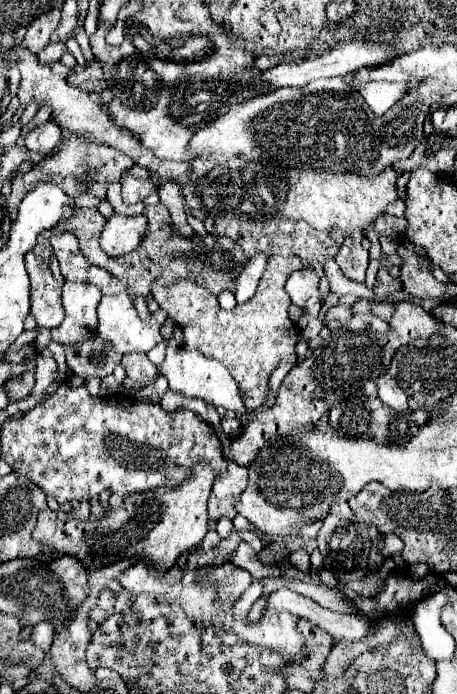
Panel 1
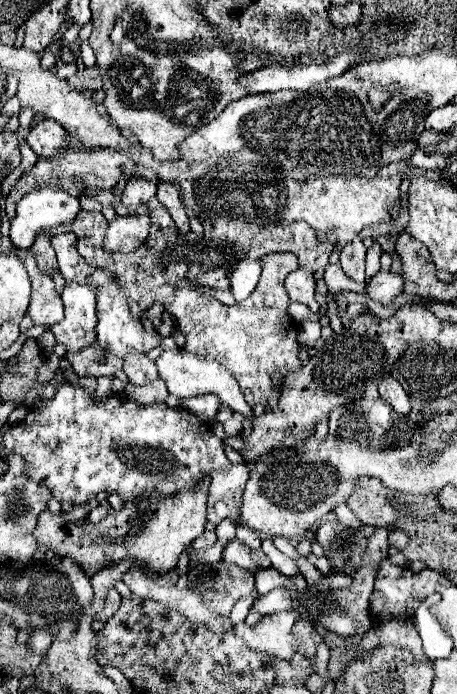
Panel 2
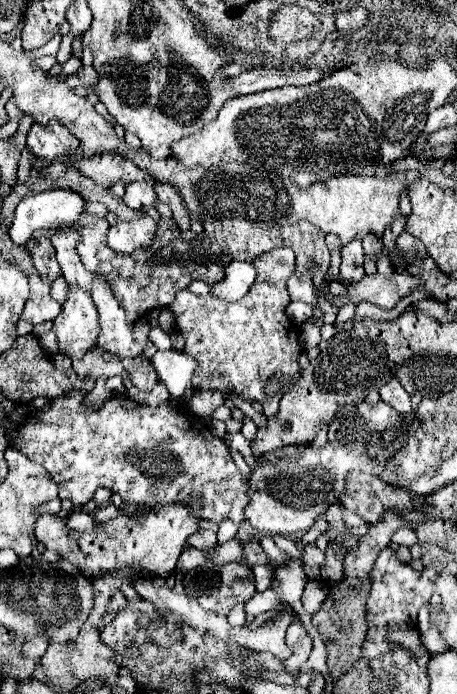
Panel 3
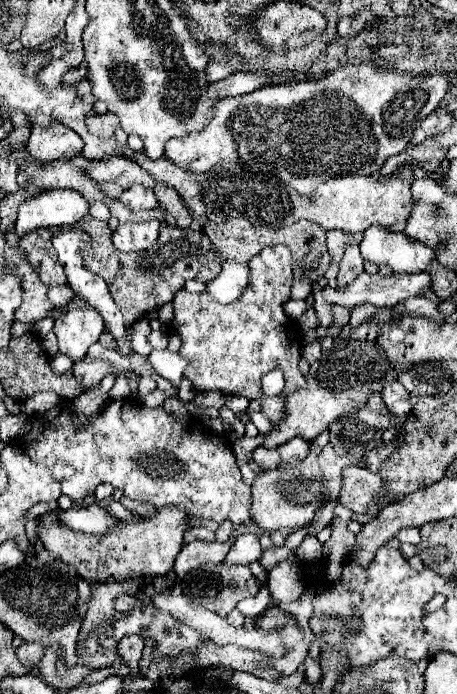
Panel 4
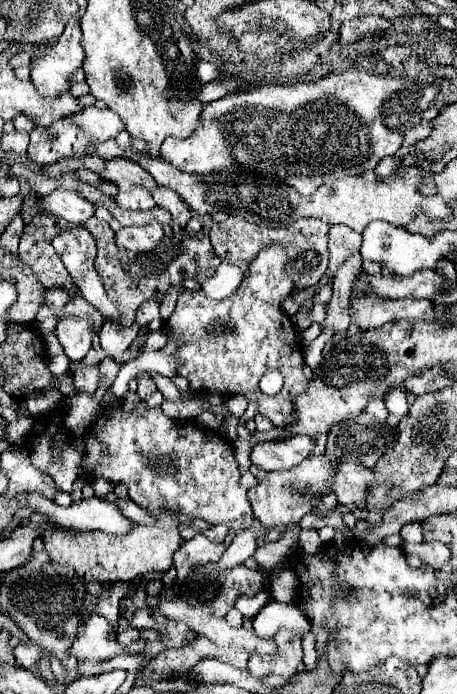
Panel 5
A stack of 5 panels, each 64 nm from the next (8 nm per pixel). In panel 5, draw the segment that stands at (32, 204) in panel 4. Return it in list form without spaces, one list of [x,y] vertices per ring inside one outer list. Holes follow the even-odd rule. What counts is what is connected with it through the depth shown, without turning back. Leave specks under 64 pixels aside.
[[[56,190],[50,196],[42,198],[40,214],[54,214],[72,224],[84,224],[88,218],[94,216],[94,210],[96,206],[82,198],[78,192]]]

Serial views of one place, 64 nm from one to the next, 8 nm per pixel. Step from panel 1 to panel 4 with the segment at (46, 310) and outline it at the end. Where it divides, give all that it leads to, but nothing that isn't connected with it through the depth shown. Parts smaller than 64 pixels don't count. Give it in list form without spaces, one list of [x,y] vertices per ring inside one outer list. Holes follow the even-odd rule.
[[[28,280],[28,296],[22,296],[22,304],[14,312],[14,318],[20,322],[38,322],[46,318],[50,308],[52,304],[48,300],[48,288],[40,280]]]

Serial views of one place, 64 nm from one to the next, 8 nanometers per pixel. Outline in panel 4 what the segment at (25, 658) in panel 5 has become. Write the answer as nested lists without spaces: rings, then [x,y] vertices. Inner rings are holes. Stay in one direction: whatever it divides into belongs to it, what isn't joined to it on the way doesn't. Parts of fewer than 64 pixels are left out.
[[[24,642],[22,646],[16,648],[16,654],[20,658],[22,664],[26,666],[36,666],[44,654],[44,648],[40,644],[34,644],[34,642]]]

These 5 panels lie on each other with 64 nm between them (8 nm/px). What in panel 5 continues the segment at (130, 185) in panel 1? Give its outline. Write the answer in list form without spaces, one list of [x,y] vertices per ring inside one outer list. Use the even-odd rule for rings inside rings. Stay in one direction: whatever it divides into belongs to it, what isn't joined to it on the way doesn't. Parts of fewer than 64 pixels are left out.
[[[134,188],[130,192],[120,192],[116,196],[118,206],[128,208],[128,210],[150,210],[156,206],[156,202],[152,200],[152,194],[146,188]]]

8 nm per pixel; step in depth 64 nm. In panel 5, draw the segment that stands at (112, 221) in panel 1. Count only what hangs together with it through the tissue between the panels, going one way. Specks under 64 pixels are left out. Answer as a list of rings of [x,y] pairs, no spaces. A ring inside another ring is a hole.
[[[158,222],[148,226],[128,226],[116,232],[116,244],[132,252],[152,250],[162,242],[162,238],[164,238],[164,230]]]

